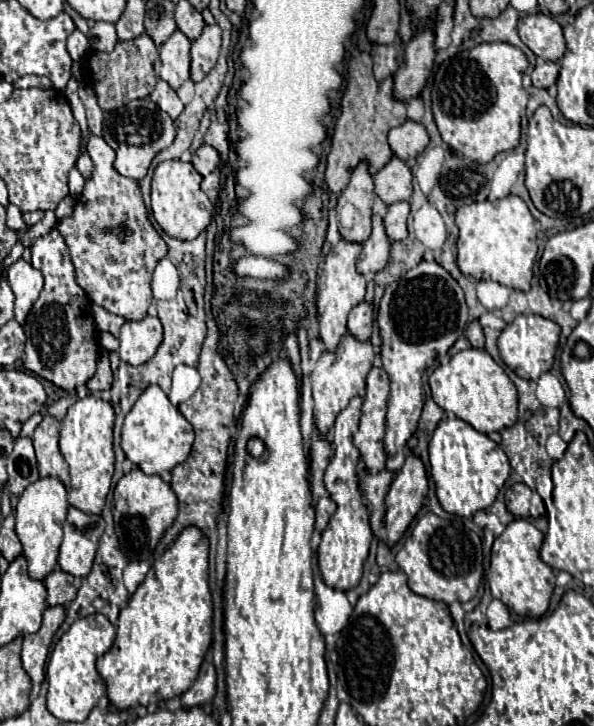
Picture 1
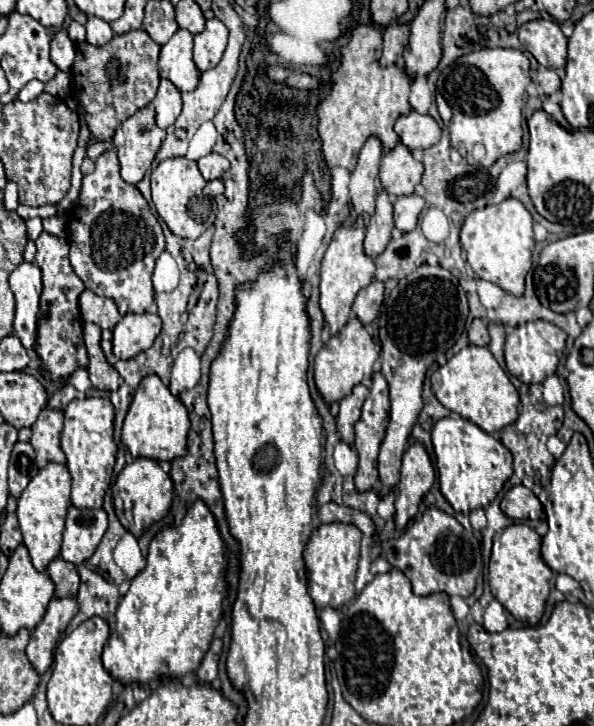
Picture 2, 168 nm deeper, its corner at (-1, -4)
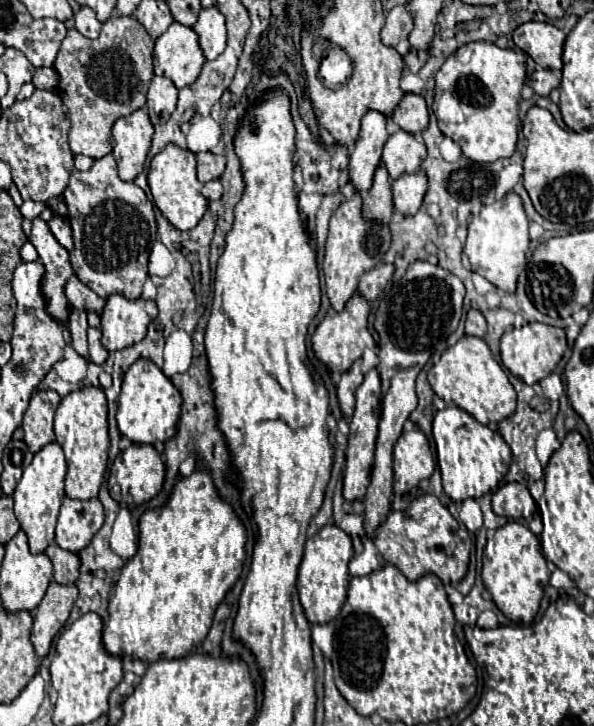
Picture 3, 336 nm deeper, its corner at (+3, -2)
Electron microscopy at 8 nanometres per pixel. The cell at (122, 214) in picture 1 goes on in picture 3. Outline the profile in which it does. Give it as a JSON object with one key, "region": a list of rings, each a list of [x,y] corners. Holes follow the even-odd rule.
{"region":[[[108,154],[98,158],[86,172],[72,172],[64,200],[74,236],[74,250],[70,250],[74,274],[100,298],[120,294],[138,300],[148,278],[150,250],[158,240],[154,210],[144,190],[134,182],[122,182],[116,174],[114,156]]]}

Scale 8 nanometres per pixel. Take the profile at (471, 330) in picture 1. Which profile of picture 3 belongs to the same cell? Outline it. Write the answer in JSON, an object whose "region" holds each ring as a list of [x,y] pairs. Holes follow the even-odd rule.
{"region":[[[470,310],[466,316],[466,334],[468,336],[476,336],[476,338],[484,338],[486,334],[486,320],[482,316],[482,312],[478,310]]]}

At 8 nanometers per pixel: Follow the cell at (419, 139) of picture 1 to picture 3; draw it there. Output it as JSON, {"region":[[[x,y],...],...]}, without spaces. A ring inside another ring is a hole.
{"region":[[[406,94],[402,98],[402,102],[398,104],[398,108],[392,114],[392,120],[408,134],[418,136],[426,130],[430,114],[426,108],[426,102],[422,96],[416,94]]]}

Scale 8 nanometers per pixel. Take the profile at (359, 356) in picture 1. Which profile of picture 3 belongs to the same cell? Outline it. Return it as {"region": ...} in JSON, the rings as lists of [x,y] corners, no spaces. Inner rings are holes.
{"region":[[[354,294],[350,298],[350,302],[344,306],[342,312],[330,312],[318,324],[318,328],[312,336],[312,350],[314,350],[316,358],[322,364],[326,364],[328,370],[338,370],[340,374],[344,374],[362,356],[364,348],[374,348],[376,346],[374,338],[368,332],[368,312],[370,312],[368,302],[364,298],[360,298],[358,294]]]}

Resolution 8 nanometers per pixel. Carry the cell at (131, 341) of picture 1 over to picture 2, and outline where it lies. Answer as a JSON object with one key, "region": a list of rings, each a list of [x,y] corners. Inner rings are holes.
{"region":[[[124,314],[122,320],[112,330],[112,352],[116,358],[128,360],[134,358],[138,352],[150,348],[154,338],[162,328],[158,314]]]}

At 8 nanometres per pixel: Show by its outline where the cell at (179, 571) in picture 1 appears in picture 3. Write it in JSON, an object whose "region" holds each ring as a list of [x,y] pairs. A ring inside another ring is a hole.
{"region":[[[202,470],[194,472],[190,478],[178,478],[168,502],[158,510],[144,512],[140,518],[138,552],[124,564],[110,598],[110,620],[102,636],[104,648],[116,658],[128,656],[130,660],[148,664],[158,658],[184,658],[190,654],[206,638],[218,604],[240,578],[246,558],[244,544],[246,530],[234,510],[218,498],[210,474]]]}

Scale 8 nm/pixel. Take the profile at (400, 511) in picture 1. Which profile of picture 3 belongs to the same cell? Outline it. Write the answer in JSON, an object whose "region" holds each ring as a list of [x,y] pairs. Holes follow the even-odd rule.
{"region":[[[418,428],[404,432],[394,446],[394,492],[406,494],[408,488],[418,486],[432,472],[434,456],[426,436]]]}

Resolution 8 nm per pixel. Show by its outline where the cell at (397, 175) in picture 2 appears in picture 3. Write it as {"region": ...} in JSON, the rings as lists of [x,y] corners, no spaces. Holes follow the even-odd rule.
{"region":[[[398,130],[384,144],[382,164],[386,166],[392,180],[398,180],[402,174],[416,174],[422,160],[426,158],[426,146],[418,142],[412,134]]]}

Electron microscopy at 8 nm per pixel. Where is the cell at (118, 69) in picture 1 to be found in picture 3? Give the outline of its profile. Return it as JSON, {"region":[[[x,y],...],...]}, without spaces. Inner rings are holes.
{"region":[[[108,18],[96,40],[84,38],[78,30],[68,30],[54,68],[60,74],[58,94],[70,112],[68,138],[74,154],[96,160],[112,152],[112,124],[146,104],[148,84],[154,76],[152,50],[152,38],[134,18]]]}

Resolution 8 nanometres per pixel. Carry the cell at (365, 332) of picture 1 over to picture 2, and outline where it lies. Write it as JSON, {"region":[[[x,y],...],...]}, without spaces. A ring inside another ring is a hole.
{"region":[[[376,280],[376,282],[368,284],[366,288],[362,288],[362,292],[358,292],[352,312],[360,318],[360,322],[364,326],[368,326],[378,316],[382,300],[384,300],[384,282]]]}

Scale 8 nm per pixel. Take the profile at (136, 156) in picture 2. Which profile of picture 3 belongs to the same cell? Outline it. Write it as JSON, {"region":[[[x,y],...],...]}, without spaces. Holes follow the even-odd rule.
{"region":[[[136,110],[130,116],[118,118],[112,126],[114,150],[112,156],[118,164],[118,176],[132,182],[142,170],[154,136],[154,126],[144,110]]]}

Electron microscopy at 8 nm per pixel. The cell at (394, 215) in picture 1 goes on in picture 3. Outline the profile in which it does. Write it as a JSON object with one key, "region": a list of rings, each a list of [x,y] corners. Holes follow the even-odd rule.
{"region":[[[422,172],[404,174],[402,178],[392,182],[392,196],[394,196],[394,210],[404,216],[414,216],[424,200],[428,182]]]}

